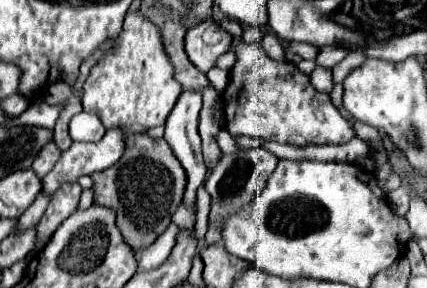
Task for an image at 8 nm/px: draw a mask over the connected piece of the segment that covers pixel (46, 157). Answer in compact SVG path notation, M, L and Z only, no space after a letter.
M50 141L50 143L46 143L46 145L42 147L42 151L38 153L38 157L34 159L32 169L34 169L36 175L42 179L48 171L52 171L54 163L58 161L58 157L60 157L60 151L58 151L58 147L54 145L54 141Z

